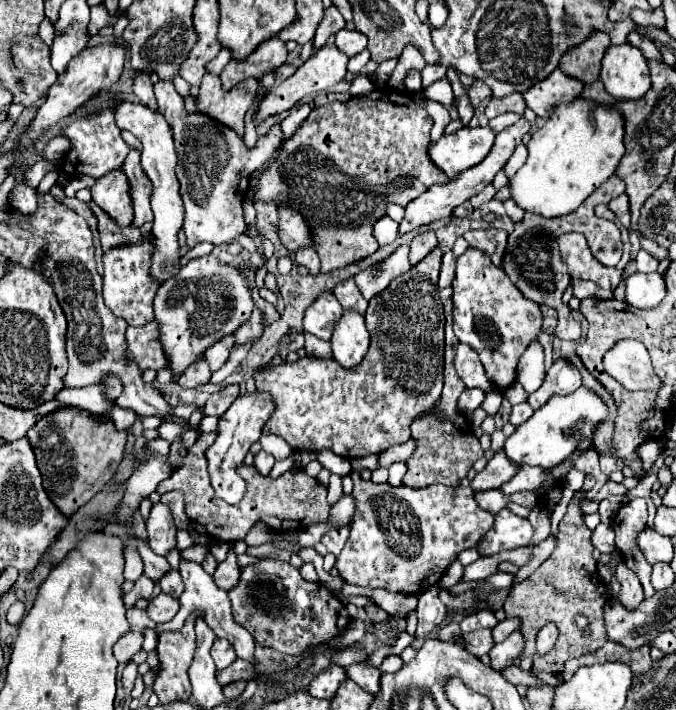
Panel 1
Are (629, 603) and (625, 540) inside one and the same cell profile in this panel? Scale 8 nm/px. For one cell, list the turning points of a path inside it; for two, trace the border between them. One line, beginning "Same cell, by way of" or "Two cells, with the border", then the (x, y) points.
Two cells, with the border (623, 561), (628, 566), (628, 569), (631, 569), (638, 576), (638, 579), (640, 580), (640, 583), (643, 587), (643, 594), (645, 598)

